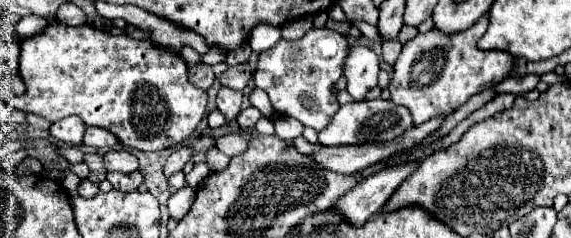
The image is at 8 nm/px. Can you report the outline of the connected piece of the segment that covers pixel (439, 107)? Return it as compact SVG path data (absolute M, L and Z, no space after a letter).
M479 19L469 31L461 35L437 35L437 31L419 33L411 39L397 63L389 83L391 101L409 109L413 125L421 125L431 117L449 115L461 107L471 95L485 91L489 85L501 83L513 71L513 57L505 51L479 51L477 41L487 31L489 19Z

